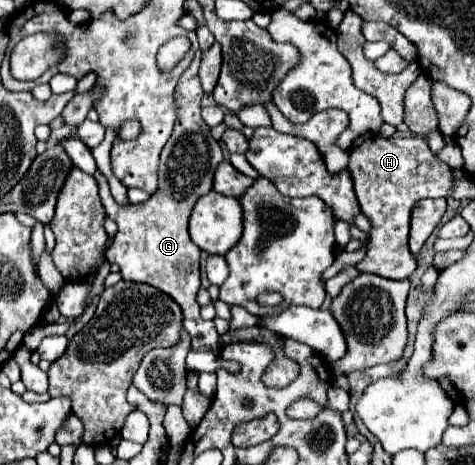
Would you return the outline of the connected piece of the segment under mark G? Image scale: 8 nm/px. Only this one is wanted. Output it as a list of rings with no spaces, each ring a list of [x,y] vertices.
[[[198,50],[176,86],[174,97],[178,105],[178,119],[160,155],[158,191],[146,203],[118,207],[110,195],[108,179],[100,169],[96,169],[94,179],[98,181],[106,215],[118,225],[118,233],[106,251],[108,263],[116,263],[120,267],[123,280],[152,285],[170,295],[182,307],[182,327],[192,337],[192,351],[218,351],[220,335],[214,327],[214,321],[204,321],[200,317],[200,305],[196,303],[196,291],[200,289],[200,247],[192,243],[188,235],[190,211],[196,199],[212,189],[216,165],[224,159],[220,143],[210,137],[208,125],[201,117],[201,100],[204,96],[198,77],[201,58],[202,51]]]

